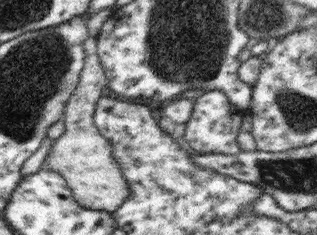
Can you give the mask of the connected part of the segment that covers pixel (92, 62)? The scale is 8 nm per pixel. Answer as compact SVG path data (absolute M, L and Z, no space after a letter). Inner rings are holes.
M89 37L82 43L84 64L75 89L64 104L61 121L64 132L53 141L42 169L59 172L80 208L114 212L124 203L129 193L128 183L122 176L119 164L112 158L111 144L96 130L92 115L96 101L102 96L107 80L96 56L96 39Z

